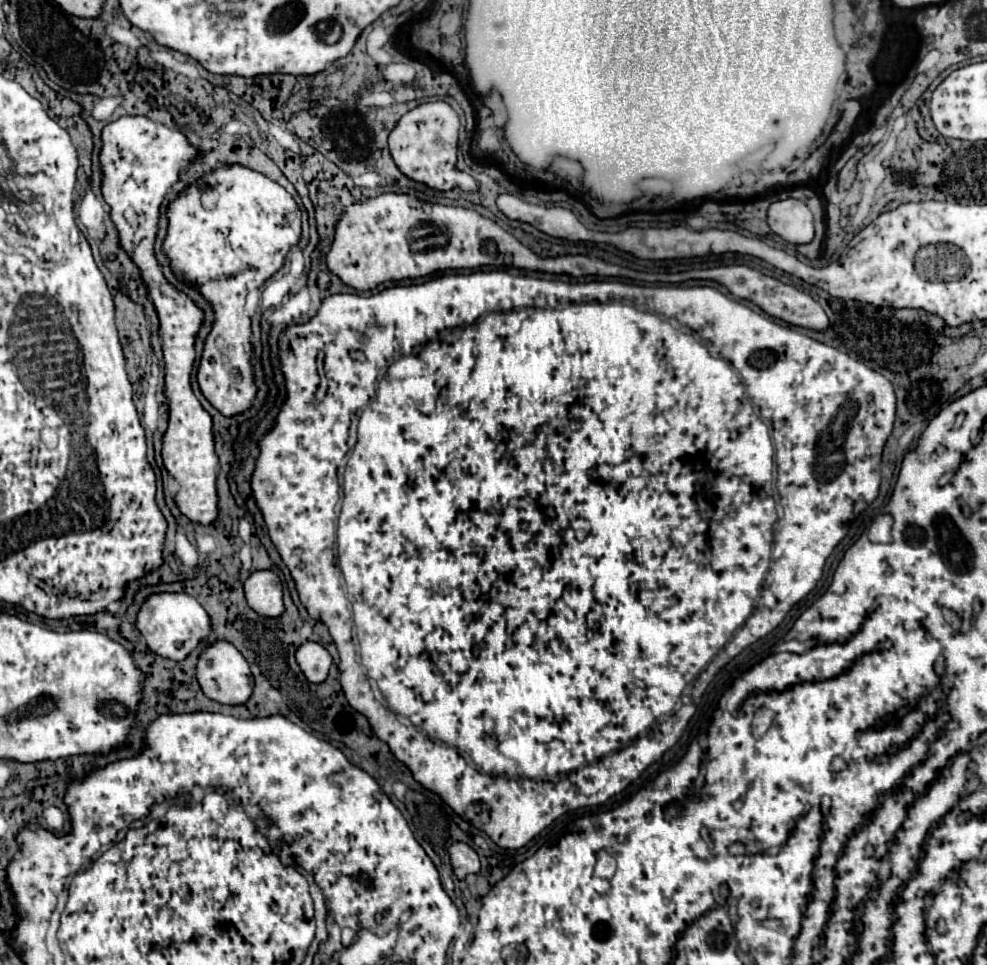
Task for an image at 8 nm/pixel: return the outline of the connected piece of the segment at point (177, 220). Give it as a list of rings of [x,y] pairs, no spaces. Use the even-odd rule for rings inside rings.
[[[221,166],[213,170],[209,176],[201,178],[195,186],[189,186],[179,194],[177,200],[169,204],[167,210],[169,230],[163,242],[163,248],[171,260],[171,270],[181,280],[189,280],[193,286],[201,290],[201,294],[213,304],[217,320],[213,324],[211,334],[207,336],[201,366],[197,372],[199,388],[205,398],[223,414],[237,416],[247,412],[257,396],[257,386],[253,382],[253,348],[251,348],[251,318],[245,314],[245,298],[249,290],[257,290],[269,280],[277,270],[281,270],[285,256],[293,246],[301,242],[301,208],[293,200],[293,196],[269,180],[267,176],[249,170],[245,166]],[[203,188],[211,188],[217,192],[217,202],[213,210],[207,210],[201,202]]]

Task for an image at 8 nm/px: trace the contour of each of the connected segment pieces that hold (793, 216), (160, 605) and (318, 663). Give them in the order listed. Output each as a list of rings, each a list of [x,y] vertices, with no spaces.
[[[795,198],[779,200],[769,206],[769,228],[791,244],[807,244],[813,240],[813,214]]]
[[[163,592],[149,596],[147,602],[141,606],[137,616],[137,628],[141,636],[147,640],[149,650],[169,660],[185,660],[197,648],[197,644],[211,634],[211,618],[193,596],[185,592]]]
[[[303,642],[295,654],[299,668],[303,670],[303,674],[307,676],[309,682],[321,684],[327,680],[329,676],[329,668],[331,668],[331,654],[317,642]]]

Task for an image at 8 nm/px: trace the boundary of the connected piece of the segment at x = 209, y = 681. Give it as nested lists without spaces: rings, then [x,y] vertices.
[[[215,642],[213,646],[209,646],[199,656],[197,680],[199,680],[199,684],[203,688],[203,694],[207,698],[211,698],[211,700],[215,700],[219,704],[235,704],[235,706],[245,704],[251,698],[253,686],[255,686],[247,660],[229,642]]]

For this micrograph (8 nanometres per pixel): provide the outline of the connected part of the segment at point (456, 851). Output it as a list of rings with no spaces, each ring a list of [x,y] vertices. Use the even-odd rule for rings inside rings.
[[[455,842],[449,848],[449,856],[451,856],[451,864],[453,864],[453,870],[455,870],[455,876],[459,880],[463,880],[467,874],[477,874],[479,868],[481,868],[477,852],[465,842]]]

